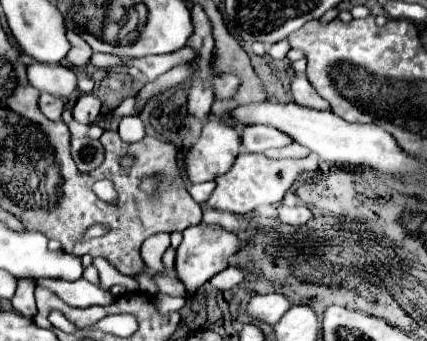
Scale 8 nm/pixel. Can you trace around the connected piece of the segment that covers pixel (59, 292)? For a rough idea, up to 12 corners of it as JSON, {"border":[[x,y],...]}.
{"border":[[39,279],[71,307],[109,305],[115,297],[85,281]]}

